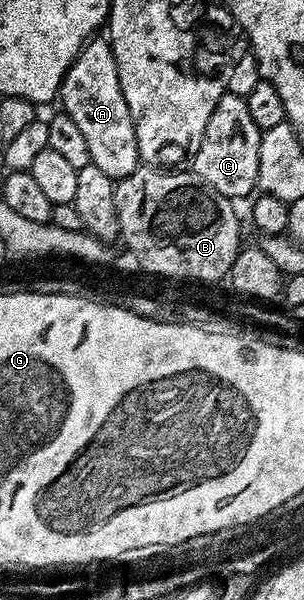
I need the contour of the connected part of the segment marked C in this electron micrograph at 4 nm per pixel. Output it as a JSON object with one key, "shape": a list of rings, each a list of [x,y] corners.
{"shape":[[[224,91],[217,107],[213,109],[213,115],[209,117],[209,126],[205,126],[201,150],[197,150],[193,158],[195,175],[209,186],[213,186],[217,194],[225,194],[232,198],[247,195],[250,197],[256,191],[259,182],[262,137],[263,133],[260,132],[257,122],[253,122],[249,114],[247,97]]]}

